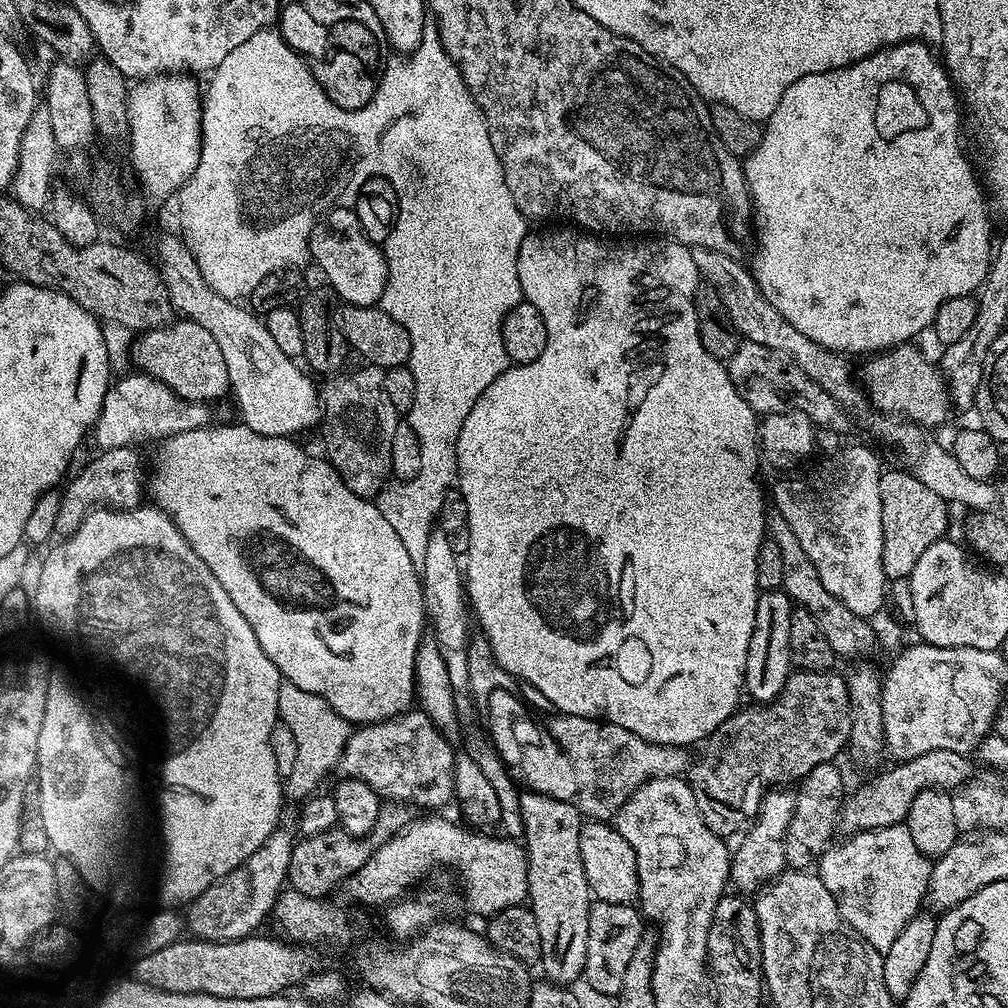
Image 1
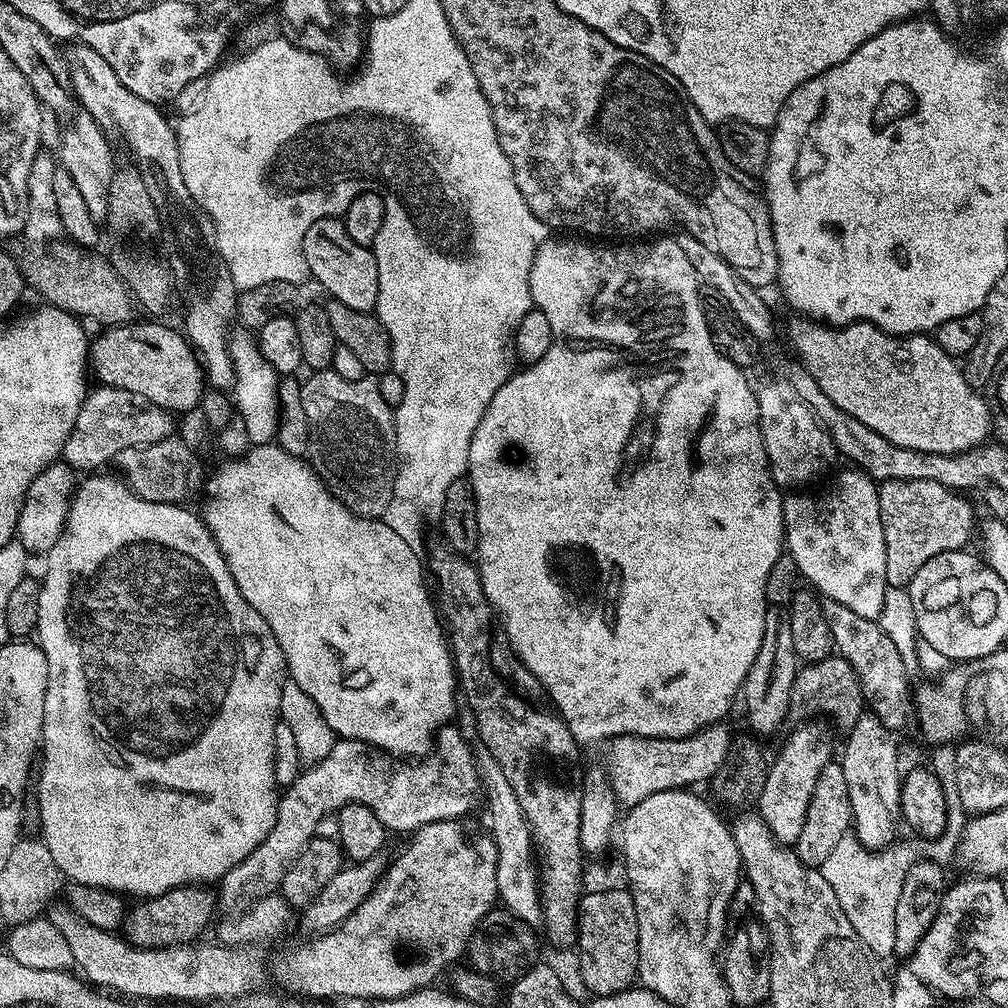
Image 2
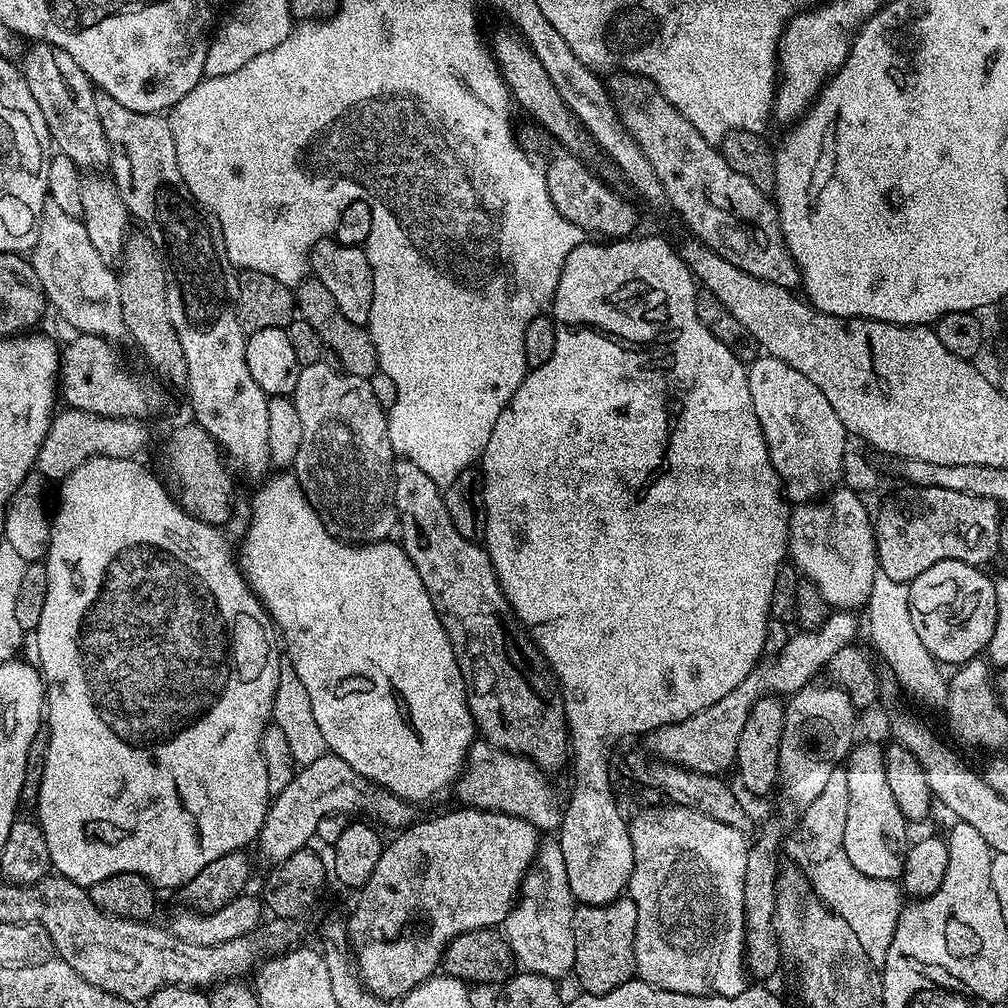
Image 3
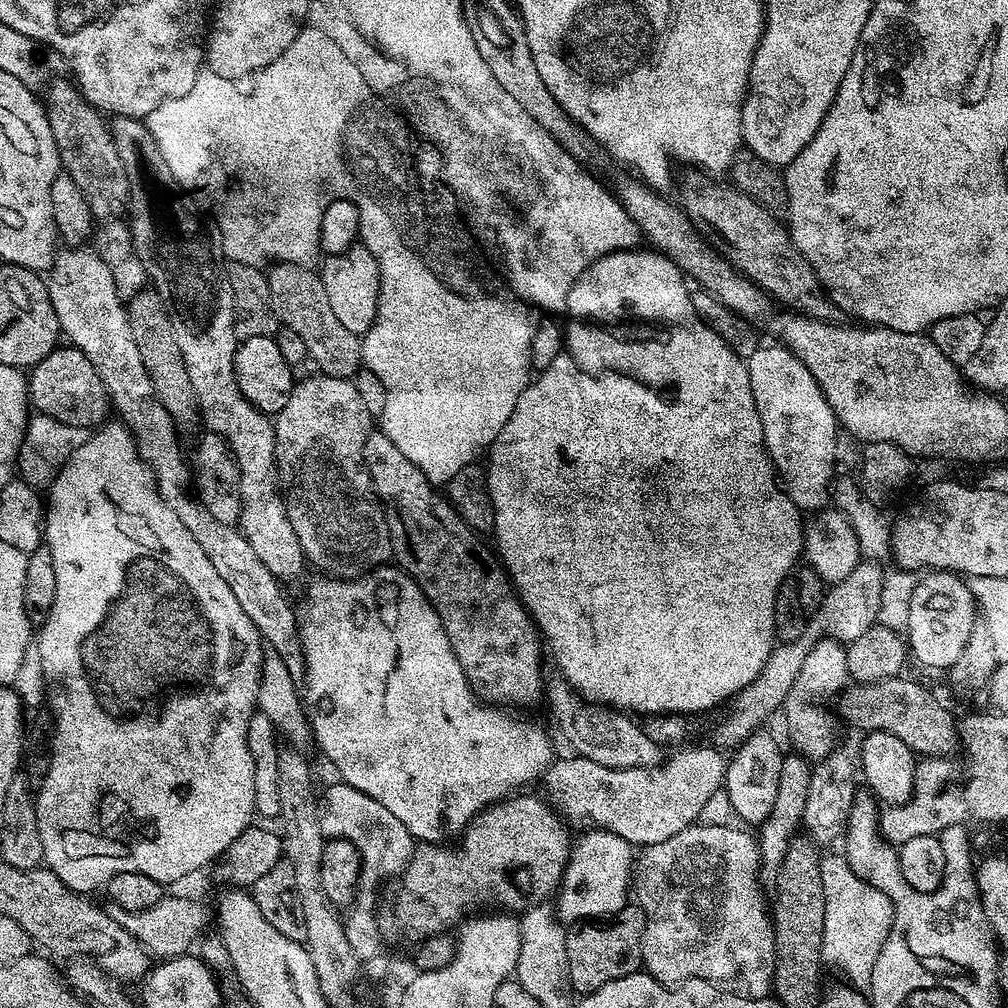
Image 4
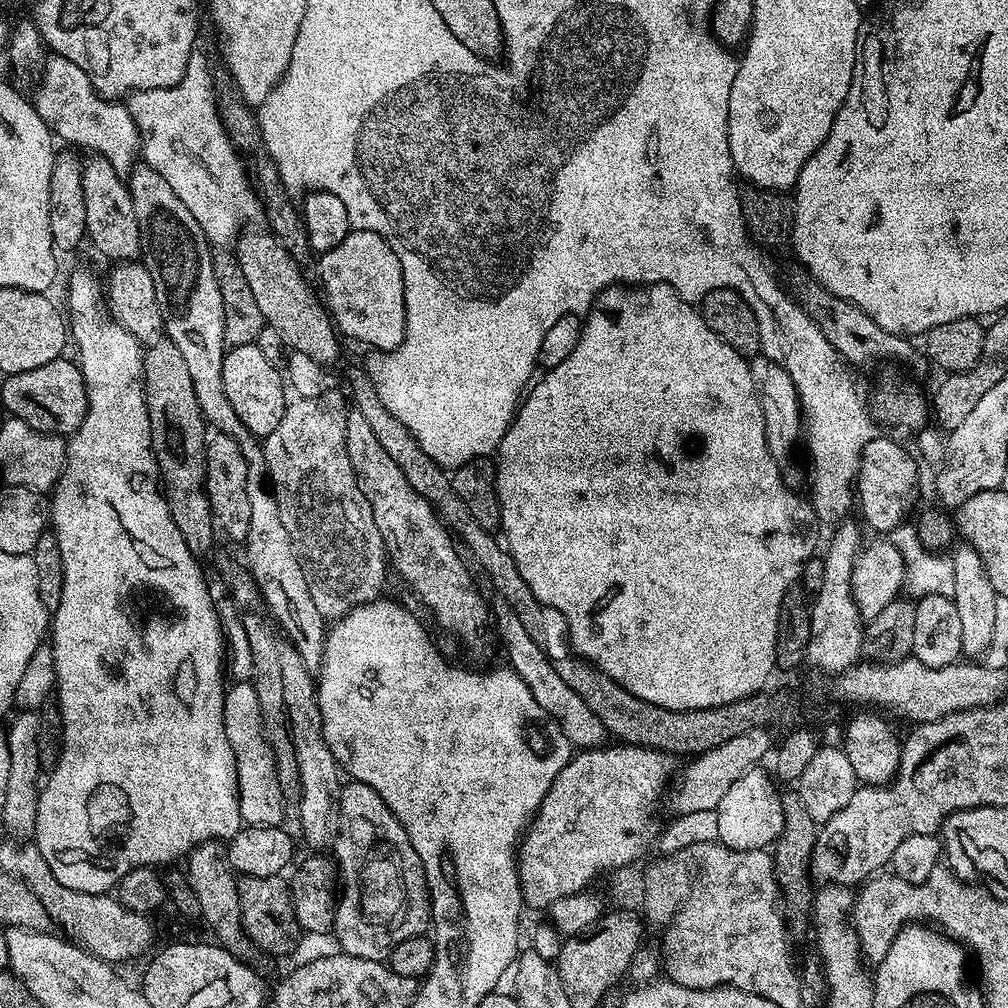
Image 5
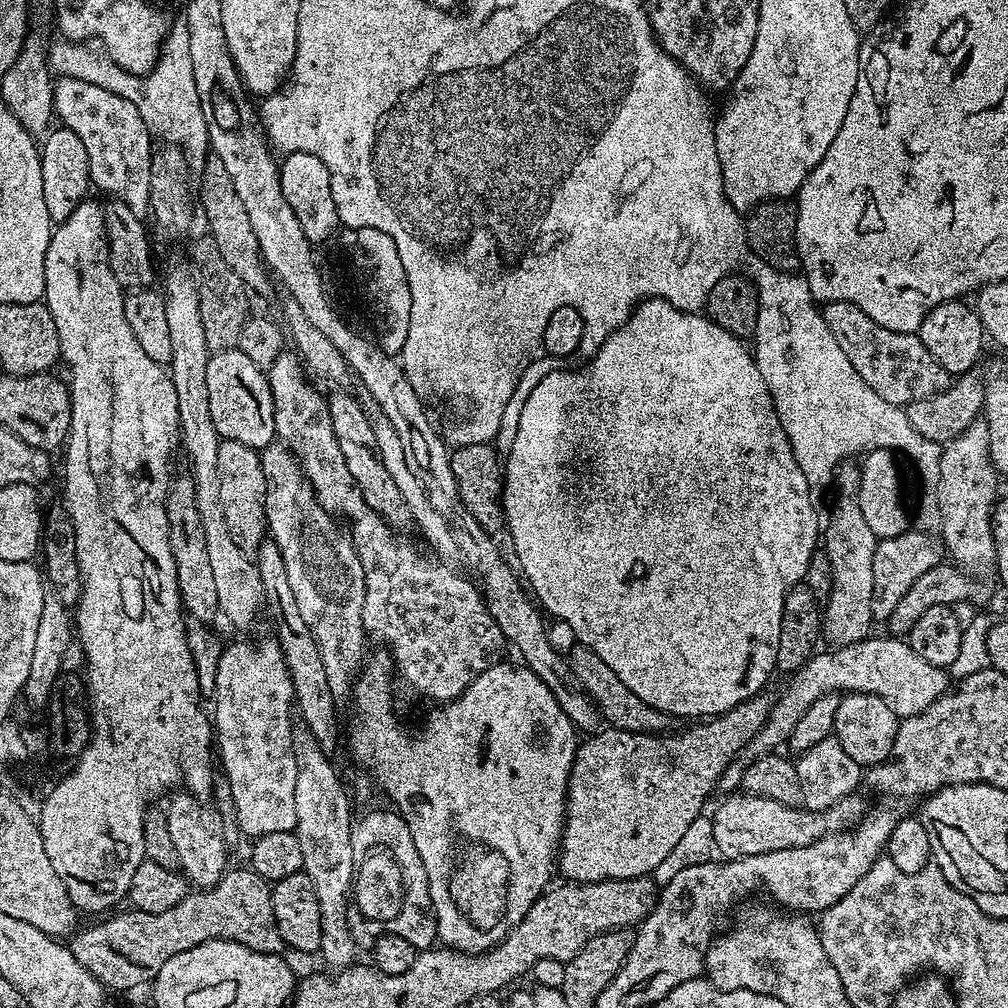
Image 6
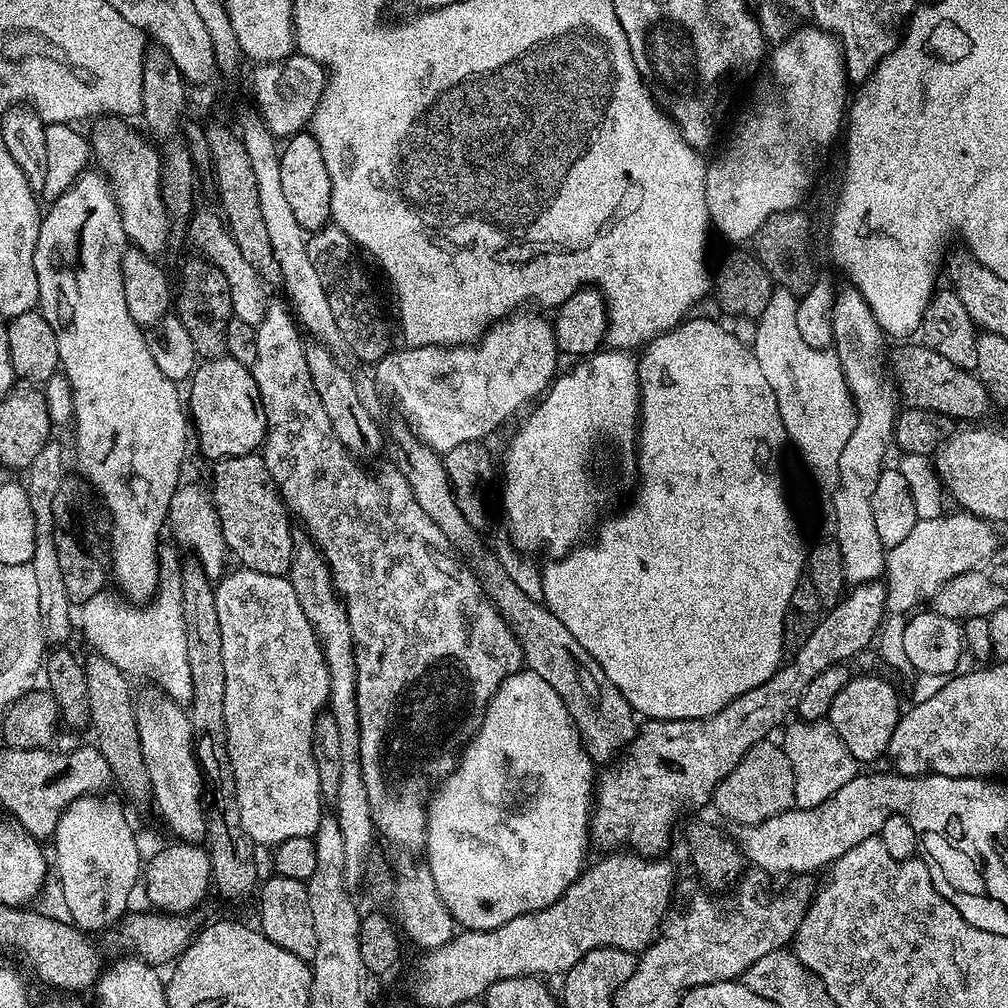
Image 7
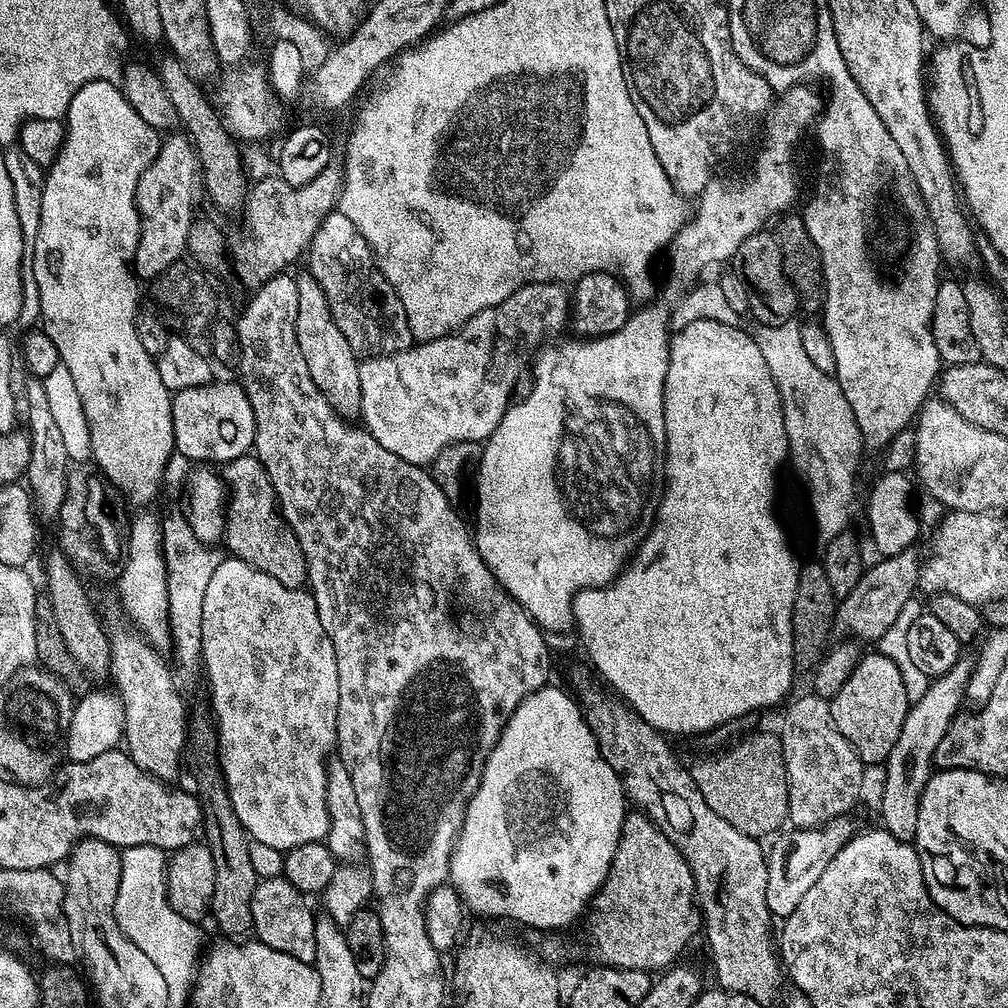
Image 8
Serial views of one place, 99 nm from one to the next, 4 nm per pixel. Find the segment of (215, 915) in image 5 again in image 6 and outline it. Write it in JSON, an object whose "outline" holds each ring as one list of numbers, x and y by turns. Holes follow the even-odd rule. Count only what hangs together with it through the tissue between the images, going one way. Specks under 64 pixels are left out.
{"outline":[[187,790,177,791,176,794,177,796,166,804,166,813,171,841,174,842,175,852,178,853,179,871,193,889,213,888,229,867,230,844,224,838,219,811,211,803,193,796]]}

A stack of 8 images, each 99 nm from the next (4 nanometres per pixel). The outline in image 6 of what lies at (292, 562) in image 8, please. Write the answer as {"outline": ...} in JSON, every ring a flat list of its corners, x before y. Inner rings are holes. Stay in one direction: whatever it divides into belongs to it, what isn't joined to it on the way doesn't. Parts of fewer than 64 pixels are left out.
{"outline":[[221,440,218,446,218,486,230,538,238,542,243,552,255,554,264,543,268,530,268,519,264,513,266,478,262,474,260,452,250,446,242,446,242,442]]}

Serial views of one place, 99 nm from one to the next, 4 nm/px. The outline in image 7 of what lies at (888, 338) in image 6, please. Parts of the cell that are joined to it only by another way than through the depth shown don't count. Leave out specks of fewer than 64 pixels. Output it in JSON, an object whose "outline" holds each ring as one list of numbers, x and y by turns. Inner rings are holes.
{"outline":[[917,342,913,348,898,349,896,357,893,360,891,357,890,364,891,371,898,381,899,399,907,407,922,408,926,412,939,412,941,416,951,416,958,422,979,421,976,419,986,415,988,408,990,409,988,390,975,371,954,366,954,362,942,358,942,354,938,354,923,343]]}

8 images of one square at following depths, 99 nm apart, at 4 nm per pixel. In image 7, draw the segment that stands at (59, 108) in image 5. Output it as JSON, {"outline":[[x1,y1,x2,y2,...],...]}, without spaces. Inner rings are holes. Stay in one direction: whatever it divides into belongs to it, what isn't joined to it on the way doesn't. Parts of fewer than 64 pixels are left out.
{"outline":[[104,118,93,132,90,132,90,152,94,160,101,164,103,175,108,177,108,184,112,187,112,197,120,211,122,218,122,230,126,234,128,244,131,247,153,258,159,257,164,243,168,240,168,224,170,225,170,213,164,206,164,197,160,195,160,157,155,147,143,144,130,129,127,123,116,118]]}

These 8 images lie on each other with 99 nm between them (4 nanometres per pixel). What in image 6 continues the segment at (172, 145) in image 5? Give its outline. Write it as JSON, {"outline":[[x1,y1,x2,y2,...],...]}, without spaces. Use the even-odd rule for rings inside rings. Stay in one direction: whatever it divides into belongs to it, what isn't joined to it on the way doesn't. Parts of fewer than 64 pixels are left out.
{"outline":[[173,27,169,31,160,59,147,76,133,76,130,72,120,72,120,81,114,90,122,98,138,106,142,122,157,141,174,144,184,151,189,161,203,161,209,155,206,118,202,118,202,106,198,102,198,90,194,86,194,62,190,62,190,38,187,27]]}

